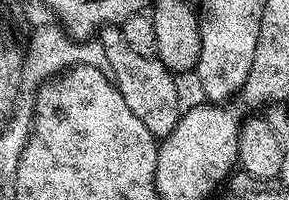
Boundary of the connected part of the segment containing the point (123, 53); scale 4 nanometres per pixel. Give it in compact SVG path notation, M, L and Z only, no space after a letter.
M117 25L104 26L100 31L100 40L109 64L112 66L114 85L120 91L120 95L124 95L124 103L128 103L128 111L132 111L132 115L136 115L136 119L140 119L140 123L148 127L153 137L156 139L167 137L176 127L179 117L182 116L180 107L177 105L175 74L171 73L168 67L164 67L164 63L160 63L157 57L139 55L130 44L124 43L124 35Z

